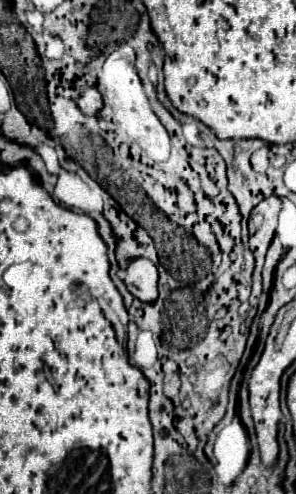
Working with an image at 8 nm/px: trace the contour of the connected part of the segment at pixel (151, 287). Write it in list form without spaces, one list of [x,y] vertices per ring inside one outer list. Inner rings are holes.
[[[134,257],[128,263],[124,283],[126,289],[144,303],[150,303],[158,297],[158,269],[152,261],[144,257]]]

